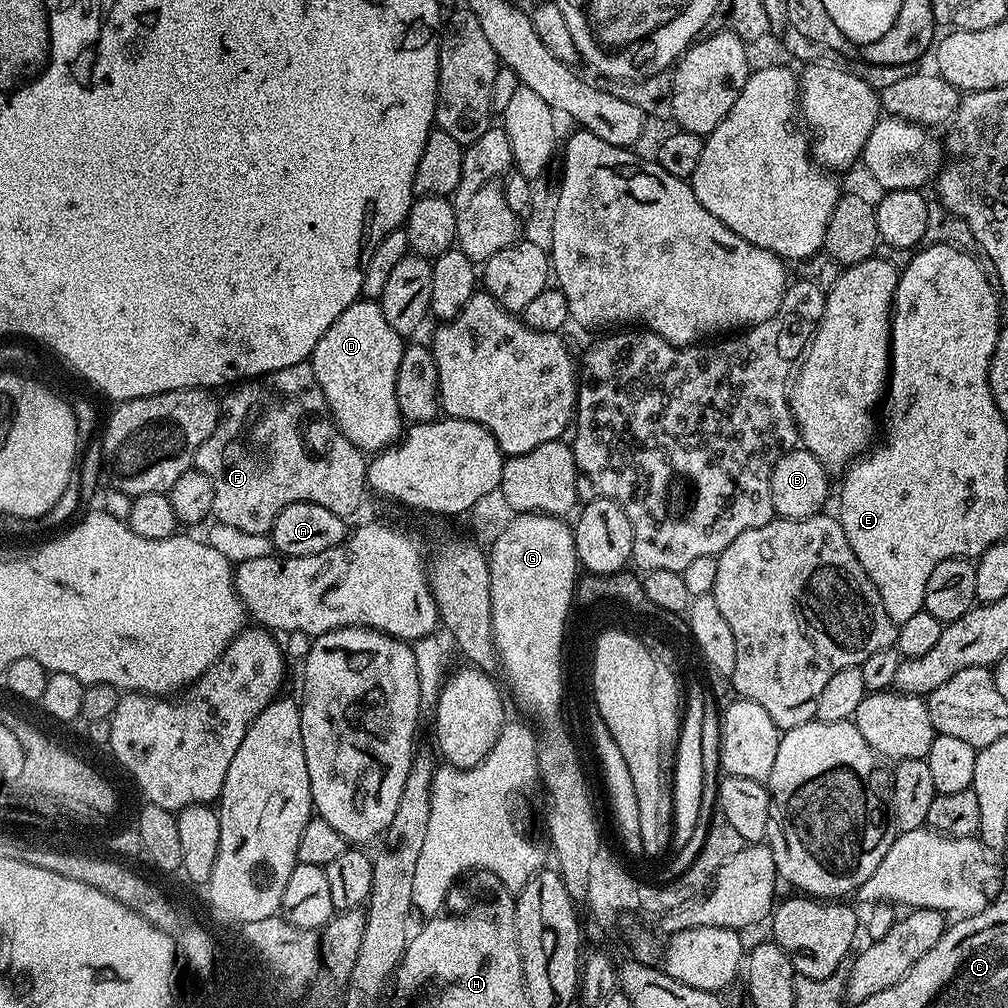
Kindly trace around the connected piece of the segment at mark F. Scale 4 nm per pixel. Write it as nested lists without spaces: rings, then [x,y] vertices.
[[[311,363],[267,372],[265,376],[237,383],[229,392],[232,393],[220,404],[219,422],[210,438],[198,446],[194,461],[195,467],[214,482],[212,516],[219,523],[235,526],[246,534],[268,534],[274,518],[294,502],[308,500],[345,518],[359,510],[368,483],[368,460],[336,427]]]

